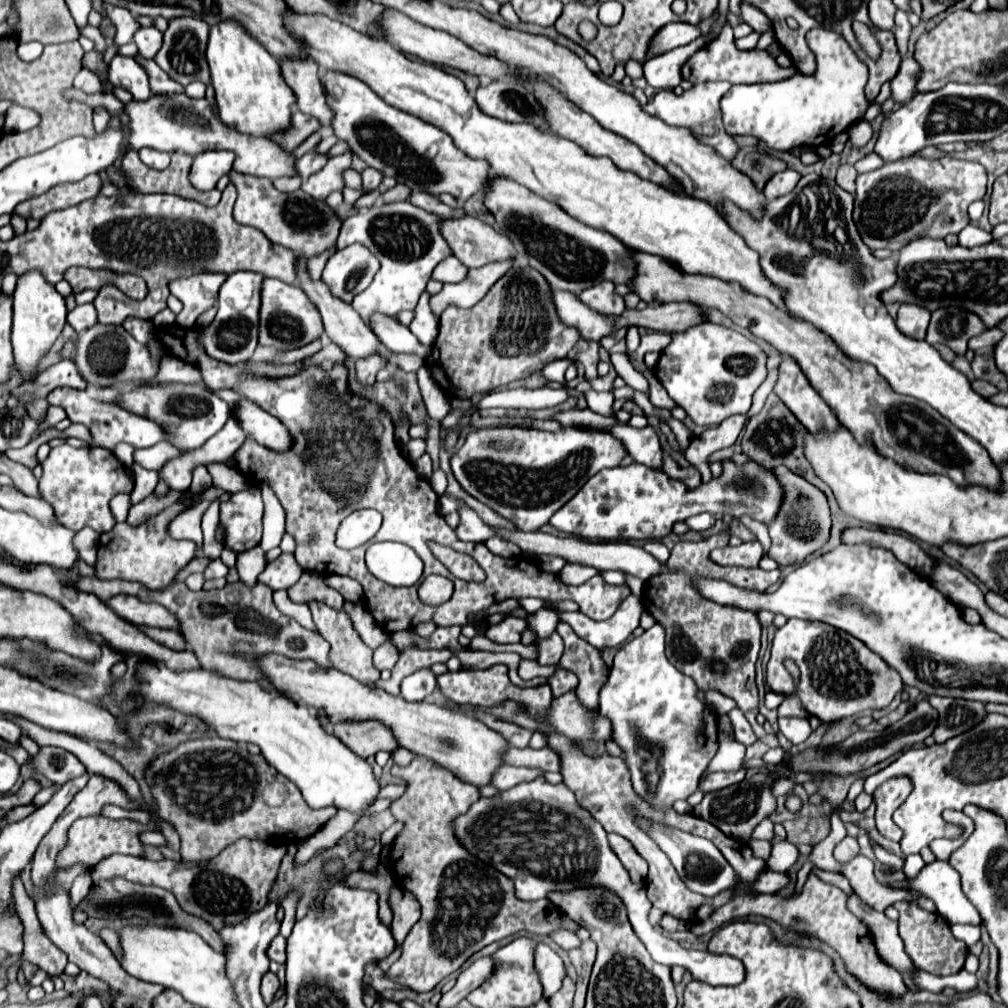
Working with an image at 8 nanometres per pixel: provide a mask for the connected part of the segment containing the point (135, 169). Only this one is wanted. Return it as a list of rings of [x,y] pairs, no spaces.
[[[131,150],[129,156],[125,156],[123,160],[123,172],[129,178],[129,184],[139,194],[167,192],[167,194],[177,194],[181,198],[201,202],[203,206],[217,206],[221,200],[221,192],[217,192],[217,188],[209,192],[201,192],[189,182],[189,170],[191,170],[193,158],[195,158],[193,154],[173,152],[169,168],[159,172],[159,170],[151,170],[149,166],[145,166],[137,150]]]

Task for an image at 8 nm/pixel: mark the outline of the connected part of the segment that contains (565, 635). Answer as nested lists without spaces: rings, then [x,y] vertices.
[[[565,622],[557,624],[557,632],[565,642],[565,652],[559,660],[559,666],[565,666],[579,676],[579,704],[587,710],[599,710],[599,692],[609,678],[609,668],[601,658],[601,652],[581,640]]]

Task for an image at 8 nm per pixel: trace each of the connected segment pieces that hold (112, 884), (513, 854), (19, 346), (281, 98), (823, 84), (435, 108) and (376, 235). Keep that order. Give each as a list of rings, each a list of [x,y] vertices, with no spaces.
[[[115,878],[115,880],[99,880],[93,882],[93,886],[89,888],[89,894],[85,896],[85,900],[81,904],[77,904],[75,908],[77,912],[85,912],[87,918],[107,918],[107,920],[115,920],[117,918],[141,918],[151,926],[161,926],[161,928],[183,928],[183,930],[195,930],[213,950],[217,952],[225,952],[225,942],[221,940],[221,936],[213,930],[211,924],[205,924],[205,920],[187,914],[175,900],[175,896],[159,886],[145,886],[145,884],[135,884],[129,882],[125,878]]]
[[[545,778],[517,784],[493,798],[481,798],[465,816],[457,818],[457,838],[473,856],[491,864],[511,880],[519,878],[521,900],[543,900],[549,892],[571,892],[577,888],[603,888],[613,892],[627,908],[629,922],[647,946],[655,962],[683,966],[695,980],[711,986],[733,986],[745,980],[745,966],[733,956],[717,956],[709,950],[687,950],[663,936],[649,922],[651,902],[643,882],[633,882],[629,872],[611,850],[603,826],[579,806],[565,784],[549,784]]]
[[[27,272],[17,280],[17,288],[13,294],[13,334],[11,334],[11,344],[13,344],[13,354],[15,354],[15,364],[21,372],[23,384],[33,382],[37,378],[37,366],[41,358],[49,352],[49,348],[55,344],[59,338],[63,326],[65,326],[65,300],[63,296],[55,290],[53,284],[49,284],[39,272]]]
[[[225,20],[211,26],[207,62],[211,68],[211,80],[221,122],[235,126],[239,132],[265,138],[269,138],[275,130],[289,126],[289,106],[295,102],[293,92],[289,92],[289,86],[281,76],[279,62],[269,56],[259,40],[253,40],[243,24],[235,20]]]
[[[815,28],[806,35],[806,41],[817,56],[817,72],[811,76],[797,74],[789,80],[773,82],[773,84],[733,86],[721,98],[721,116],[723,116],[723,126],[725,126],[727,134],[755,136],[755,138],[763,140],[773,150],[791,150],[797,146],[817,148],[817,146],[829,144],[839,132],[847,130],[853,122],[857,122],[865,114],[865,110],[869,106],[865,100],[865,92],[863,92],[863,88],[867,84],[867,66],[855,56],[855,52],[843,40],[843,36],[837,32],[825,30],[825,28]]]
[[[291,10],[287,14],[287,28],[309,46],[311,58],[321,68],[355,76],[357,80],[365,82],[387,104],[391,104],[399,110],[405,110],[421,120],[427,120],[429,124],[437,124],[437,128],[445,128],[445,132],[449,132],[449,136],[453,134],[455,144],[463,152],[469,152],[469,156],[489,160],[489,164],[493,164],[495,172],[501,172],[501,176],[509,176],[515,182],[529,188],[531,192],[537,192],[539,196],[545,196],[547,200],[553,200],[555,204],[561,204],[561,208],[569,210],[569,214],[577,216],[577,220],[611,232],[623,244],[629,244],[629,248],[633,248],[637,252],[647,252],[647,254],[657,254],[661,258],[667,258],[671,264],[675,264],[679,270],[683,270],[687,274],[701,274],[701,276],[713,276],[713,278],[719,278],[725,282],[737,282],[743,290],[747,290],[755,296],[769,298],[773,306],[777,306],[779,310],[793,316],[785,304],[785,290],[779,288],[777,284],[773,284],[763,274],[761,264],[759,264],[759,254],[753,252],[745,244],[743,236],[737,234],[729,224],[725,224],[725,220],[721,216],[717,216],[713,206],[709,206],[707,202],[685,196],[685,194],[669,192],[665,188],[657,188],[655,184],[649,184],[647,180],[641,180],[639,176],[633,176],[633,172],[619,170],[611,160],[589,156],[575,142],[565,140],[557,134],[537,132],[537,128],[533,128],[531,124],[511,124],[511,122],[491,118],[477,108],[475,98],[467,92],[465,84],[457,76],[447,74],[445,70],[441,70],[433,64],[421,64],[419,60],[409,60],[397,48],[393,48],[389,42],[369,40],[369,36],[349,28],[347,24],[341,24],[337,20],[325,20],[323,16],[301,16]]]
[[[391,202],[359,210],[343,222],[339,246],[353,242],[365,244],[381,262],[371,286],[357,294],[351,304],[365,322],[369,322],[371,314],[375,312],[395,316],[401,310],[413,310],[417,306],[417,300],[421,292],[425,292],[433,268],[453,254],[449,242],[441,234],[443,220],[443,216],[425,212],[409,202]]]

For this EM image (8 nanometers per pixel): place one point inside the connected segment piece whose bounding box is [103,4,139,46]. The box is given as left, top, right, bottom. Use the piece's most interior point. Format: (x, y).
(123, 22)

